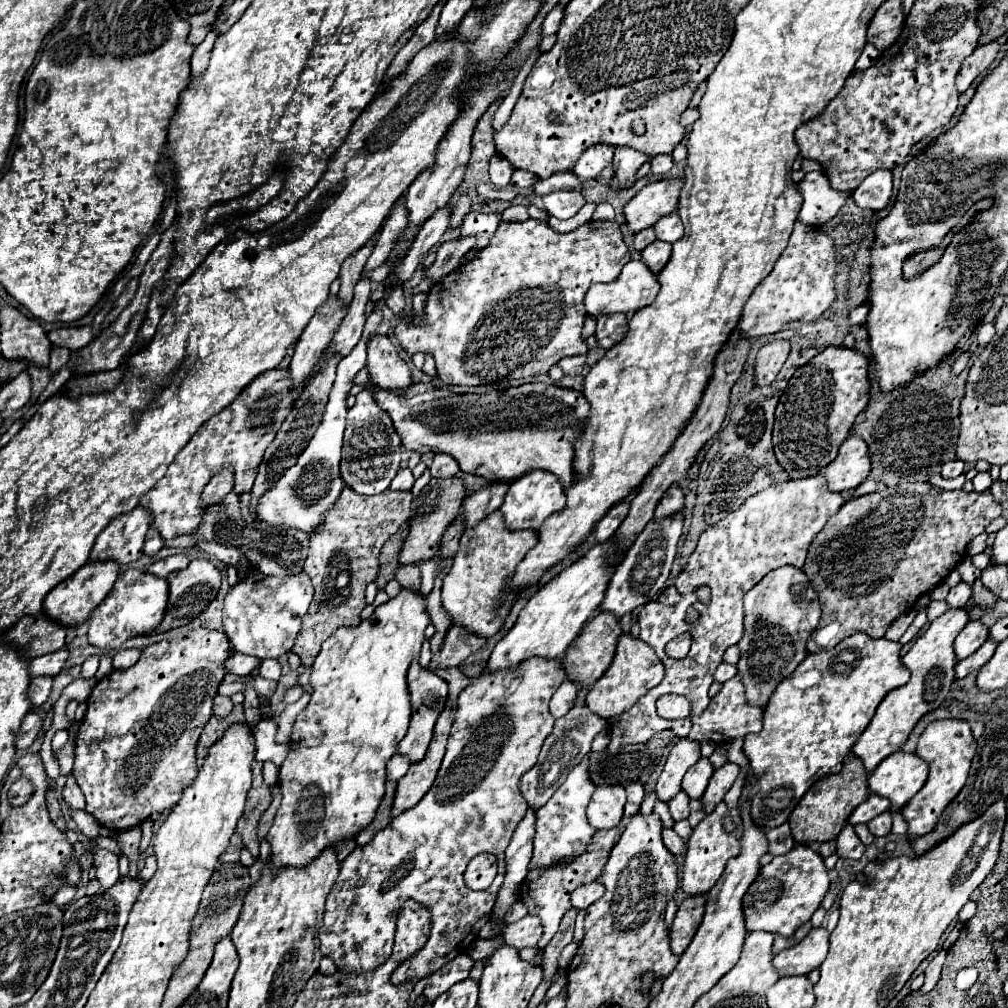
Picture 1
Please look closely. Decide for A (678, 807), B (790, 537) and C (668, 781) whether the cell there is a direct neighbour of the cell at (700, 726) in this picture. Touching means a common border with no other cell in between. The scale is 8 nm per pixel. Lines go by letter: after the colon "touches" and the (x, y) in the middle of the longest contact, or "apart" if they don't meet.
A: apart
B: touches (697, 717)
C: touches (693, 740)

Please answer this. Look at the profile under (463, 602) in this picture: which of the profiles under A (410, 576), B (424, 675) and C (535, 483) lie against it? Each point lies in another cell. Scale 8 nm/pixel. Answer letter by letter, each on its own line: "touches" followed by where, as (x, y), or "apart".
A: apart
B: apart
C: touches (512, 530)

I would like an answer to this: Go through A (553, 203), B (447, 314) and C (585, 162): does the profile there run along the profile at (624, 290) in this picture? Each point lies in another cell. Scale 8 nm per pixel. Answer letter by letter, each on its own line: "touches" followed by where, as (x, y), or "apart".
A: apart
B: touches (602, 282)
C: apart

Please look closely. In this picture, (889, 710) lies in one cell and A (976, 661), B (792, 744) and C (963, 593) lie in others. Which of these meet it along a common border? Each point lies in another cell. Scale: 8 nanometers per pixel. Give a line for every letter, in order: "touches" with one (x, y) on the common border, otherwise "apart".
A: touches (955, 668)
B: touches (881, 701)
C: touches (959, 607)

